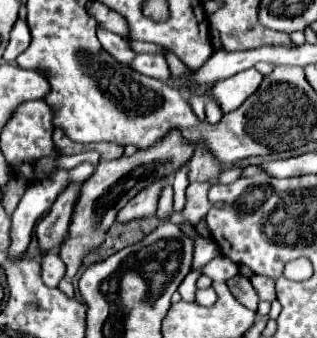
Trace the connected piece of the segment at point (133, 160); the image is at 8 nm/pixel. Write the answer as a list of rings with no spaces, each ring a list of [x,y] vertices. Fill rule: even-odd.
[[[172,129],[164,137],[164,141],[158,141],[156,145],[152,145],[148,149],[138,149],[130,157],[124,155],[120,159],[100,161],[96,171],[92,173],[92,177],[88,177],[88,181],[84,181],[80,187],[80,197],[76,201],[76,209],[74,209],[72,221],[70,221],[72,237],[68,237],[60,247],[60,257],[68,267],[66,277],[72,279],[78,273],[82,259],[86,257],[88,249],[94,249],[94,243],[104,243],[106,233],[112,227],[118,209],[122,209],[136,193],[146,189],[148,185],[152,185],[152,181],[174,175],[182,165],[186,165],[190,161],[192,155],[194,155],[192,145],[188,145],[184,141],[184,137],[180,135],[178,129]]]

